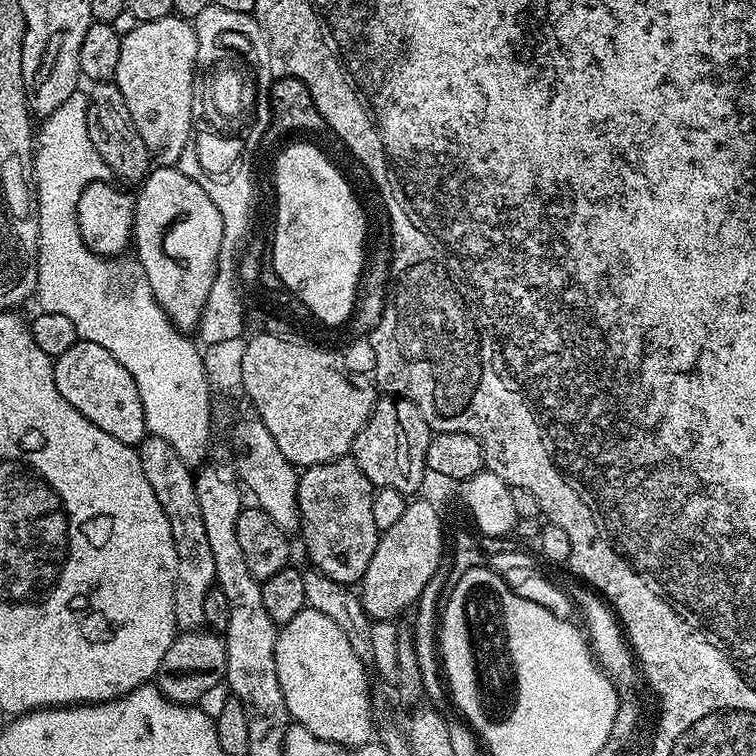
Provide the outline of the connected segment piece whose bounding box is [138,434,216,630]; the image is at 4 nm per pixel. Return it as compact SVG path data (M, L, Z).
M145 435L138 445L138 451L142 462L142 474L146 474L146 482L150 482L150 487L154 489L154 498L158 498L162 510L166 510L166 518L170 522L170 534L174 538L174 554L178 554L178 570L174 586L176 627L180 630L196 630L204 624L202 602L206 602L206 594L216 583L216 571L214 570L214 554L210 551L210 541L206 539L206 525L202 522L202 509L198 506L194 472L186 466L186 462L182 462L182 458L178 458L170 442L157 436Z

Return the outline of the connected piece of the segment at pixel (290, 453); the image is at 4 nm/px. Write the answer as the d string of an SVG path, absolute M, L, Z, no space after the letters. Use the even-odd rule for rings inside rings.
M247 346L242 360L242 391L252 403L251 411L259 416L278 450L297 469L312 468L351 453L354 438L372 417L378 399L377 385L371 379L357 383L344 368L343 359L324 348L308 350L308 364L260 362L256 346ZM280 366L286 366L286 370Z

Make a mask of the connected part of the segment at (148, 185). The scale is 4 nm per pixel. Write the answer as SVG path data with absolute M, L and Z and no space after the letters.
M156 166L149 171L139 185L134 196L136 217L132 223L134 252L140 259L139 271L148 277L148 285L162 310L170 318L170 322L178 331L192 334L199 329L200 315L204 313L206 298L210 298L210 286L214 286L216 267L218 266L218 250L222 246L222 214L218 214L218 206L210 202L210 194L194 182L194 178L186 178L179 167Z

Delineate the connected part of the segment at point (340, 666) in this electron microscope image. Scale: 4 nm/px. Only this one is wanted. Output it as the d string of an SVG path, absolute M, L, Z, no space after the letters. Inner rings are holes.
M307 606L294 614L294 618L279 629L274 662L278 670L278 686L282 686L282 698L286 698L289 717L295 723L306 726L310 734L318 734L318 738L326 738L326 742L340 744L349 750L360 748L373 739L374 709L368 697L368 672L351 649L346 634L325 614Z

